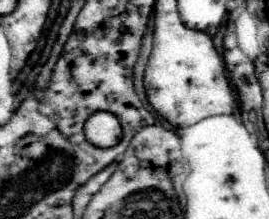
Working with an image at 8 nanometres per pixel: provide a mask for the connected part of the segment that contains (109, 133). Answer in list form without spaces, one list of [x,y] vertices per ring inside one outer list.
[[[97,111],[85,123],[85,137],[95,147],[107,149],[119,143],[121,139],[121,125],[113,113]]]

